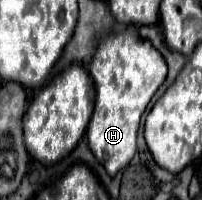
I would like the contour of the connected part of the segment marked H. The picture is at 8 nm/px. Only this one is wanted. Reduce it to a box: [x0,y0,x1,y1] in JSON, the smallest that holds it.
[87,25,167,175]

